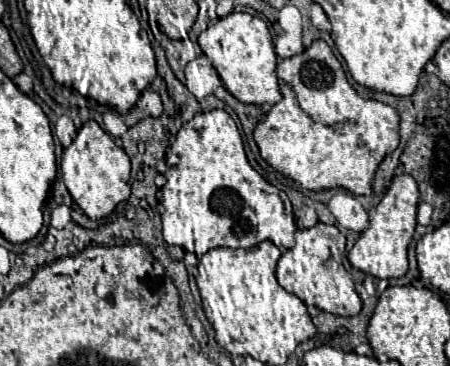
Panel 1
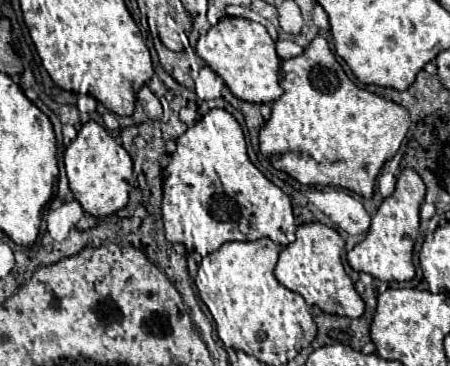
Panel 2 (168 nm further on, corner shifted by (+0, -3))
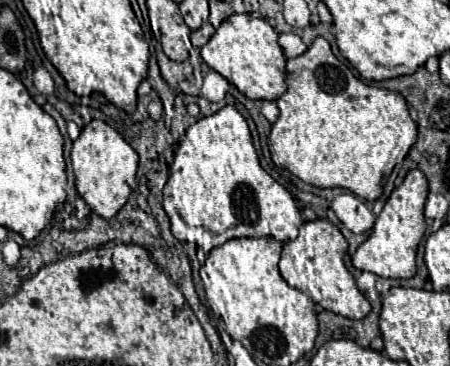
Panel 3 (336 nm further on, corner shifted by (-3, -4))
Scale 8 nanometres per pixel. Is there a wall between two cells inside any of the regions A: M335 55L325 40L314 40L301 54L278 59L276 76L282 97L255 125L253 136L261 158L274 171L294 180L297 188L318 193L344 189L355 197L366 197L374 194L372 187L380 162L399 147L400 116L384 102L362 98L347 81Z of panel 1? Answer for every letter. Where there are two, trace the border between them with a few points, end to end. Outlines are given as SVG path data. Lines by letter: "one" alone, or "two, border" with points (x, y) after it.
A: one

